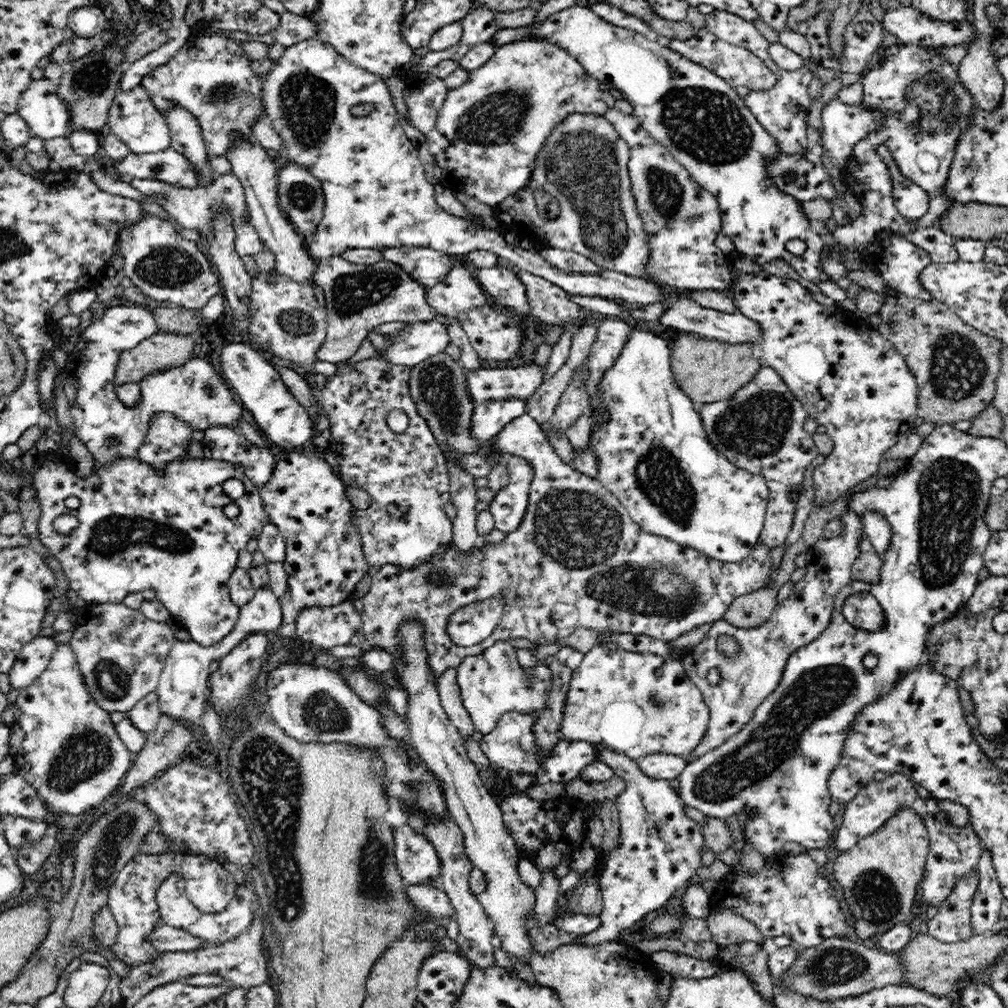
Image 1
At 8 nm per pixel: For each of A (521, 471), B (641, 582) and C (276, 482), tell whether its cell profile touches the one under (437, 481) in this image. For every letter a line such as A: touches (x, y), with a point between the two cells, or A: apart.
A: apart
B: touches (418, 564)
C: touches (361, 544)

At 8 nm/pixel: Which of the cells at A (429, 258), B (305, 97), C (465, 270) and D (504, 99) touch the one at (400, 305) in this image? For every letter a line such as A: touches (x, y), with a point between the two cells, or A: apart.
A: touches (405, 271)
B: touches (326, 257)
C: touches (429, 305)
D: apart

